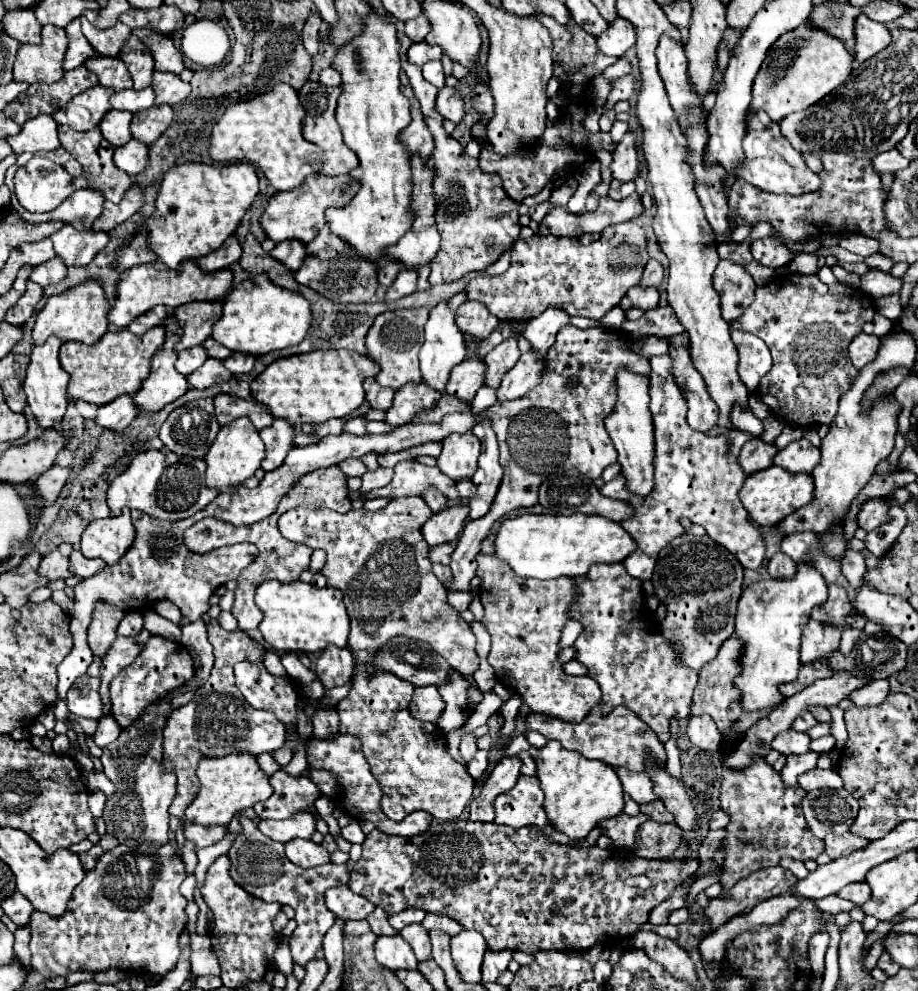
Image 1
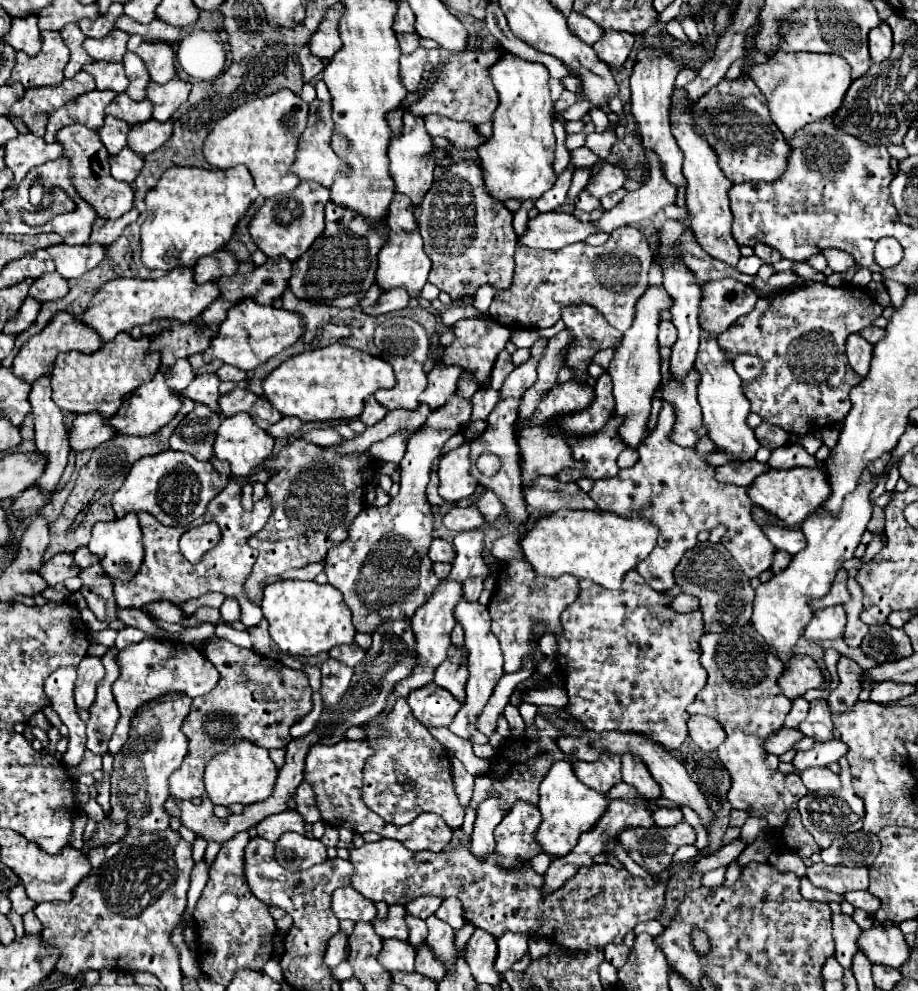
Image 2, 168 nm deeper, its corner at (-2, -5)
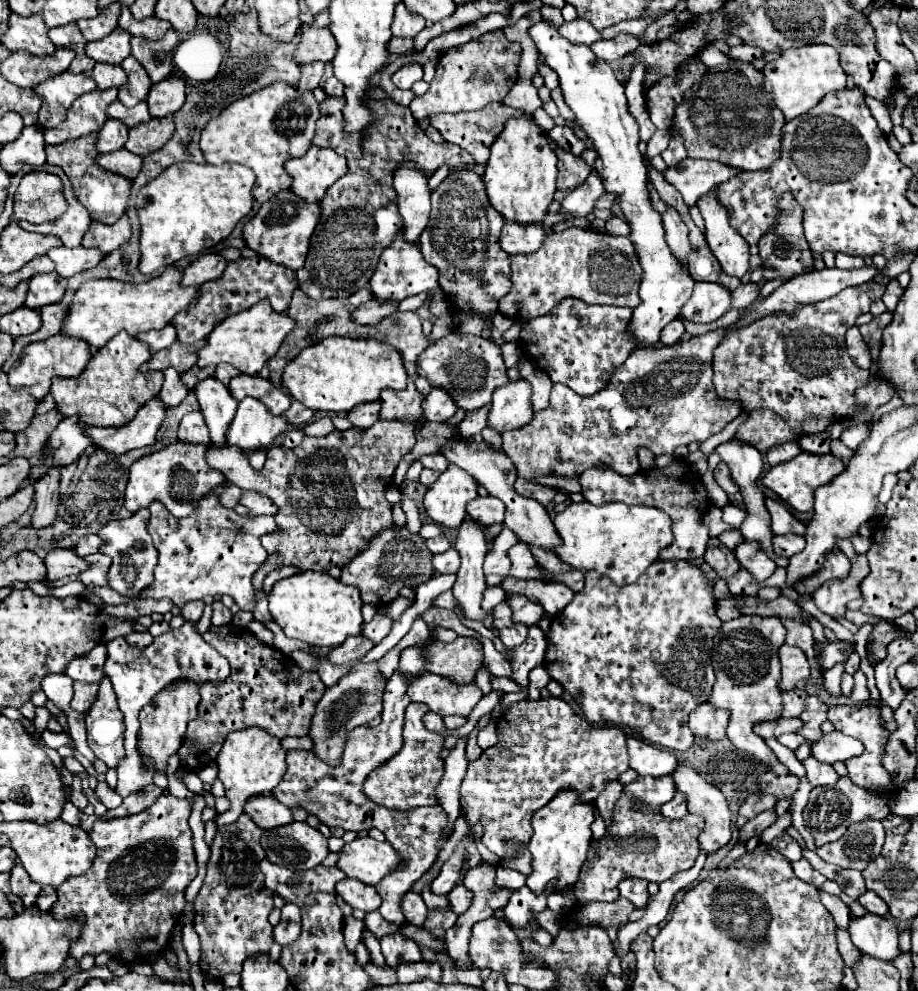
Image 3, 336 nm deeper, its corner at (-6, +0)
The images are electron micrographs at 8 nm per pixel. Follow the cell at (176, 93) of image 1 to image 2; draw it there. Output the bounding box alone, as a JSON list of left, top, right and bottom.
[146,80,188,122]

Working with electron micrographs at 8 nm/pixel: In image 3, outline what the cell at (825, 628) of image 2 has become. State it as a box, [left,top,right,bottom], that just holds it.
[812,555,868,617]

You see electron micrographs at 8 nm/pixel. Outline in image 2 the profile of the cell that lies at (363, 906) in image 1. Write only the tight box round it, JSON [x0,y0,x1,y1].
[332,886,376,922]

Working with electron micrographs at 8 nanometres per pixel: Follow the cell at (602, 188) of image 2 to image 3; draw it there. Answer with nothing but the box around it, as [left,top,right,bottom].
[560,171,604,221]

